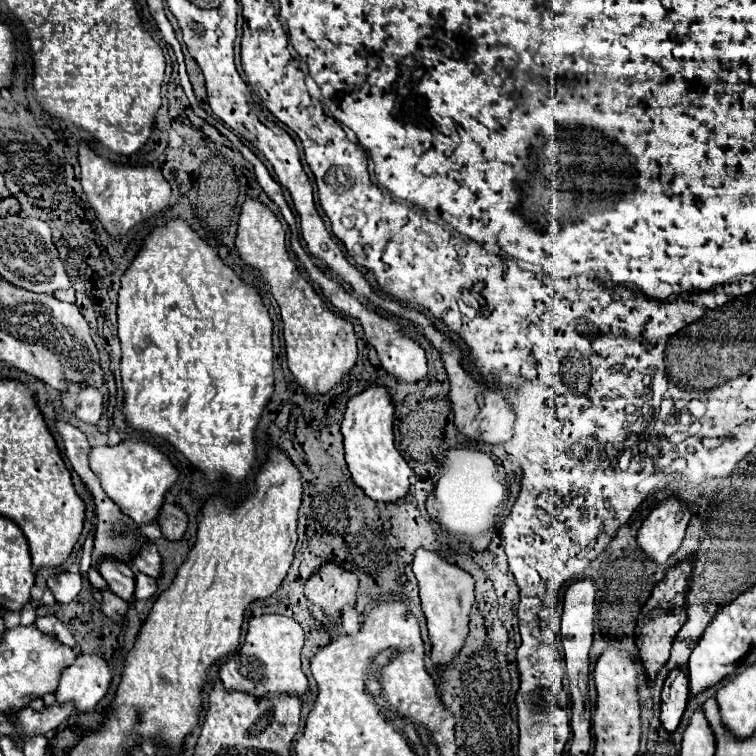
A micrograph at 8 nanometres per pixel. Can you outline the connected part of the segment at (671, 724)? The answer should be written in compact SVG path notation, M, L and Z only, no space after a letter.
M673 670L665 684L663 684L663 692L661 692L661 726L667 734L673 734L679 728L681 716L685 712L687 706L687 698L689 698L689 682L685 672L681 670Z

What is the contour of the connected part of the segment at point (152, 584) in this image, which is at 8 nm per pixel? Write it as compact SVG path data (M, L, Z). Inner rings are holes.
M141 572L135 574L135 600L145 600L151 598L157 590L157 582L151 576L145 576Z

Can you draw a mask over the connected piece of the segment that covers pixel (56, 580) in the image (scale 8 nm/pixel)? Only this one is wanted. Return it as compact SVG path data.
M71 572L55 574L47 580L47 588L53 592L53 596L59 604L69 604L81 592L81 576L71 574Z

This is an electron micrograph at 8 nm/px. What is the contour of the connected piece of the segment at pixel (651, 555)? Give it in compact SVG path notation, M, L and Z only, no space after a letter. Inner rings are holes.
M677 500L661 502L641 524L637 532L637 546L639 550L655 564L663 566L681 546L685 536L685 528L689 524L689 510L687 506Z

